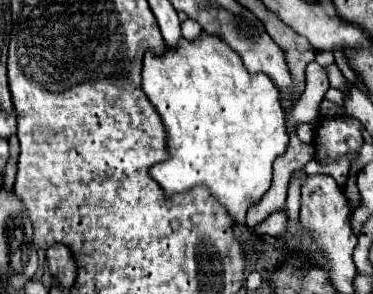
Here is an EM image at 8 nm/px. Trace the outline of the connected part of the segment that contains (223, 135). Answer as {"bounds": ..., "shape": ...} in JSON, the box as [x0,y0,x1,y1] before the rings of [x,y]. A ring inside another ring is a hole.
{"bounds":[142,31,288,227],"shape":[[[202,31],[194,41],[180,37],[178,47],[166,49],[164,55],[148,51],[144,55],[142,89],[158,109],[168,133],[170,159],[150,169],[152,179],[156,179],[168,195],[190,191],[194,185],[206,185],[220,205],[228,209],[236,225],[244,227],[246,211],[256,205],[272,185],[274,159],[288,147],[284,109],[272,79],[266,75],[250,75],[242,59],[238,59],[238,53],[234,53],[220,37]]]}

